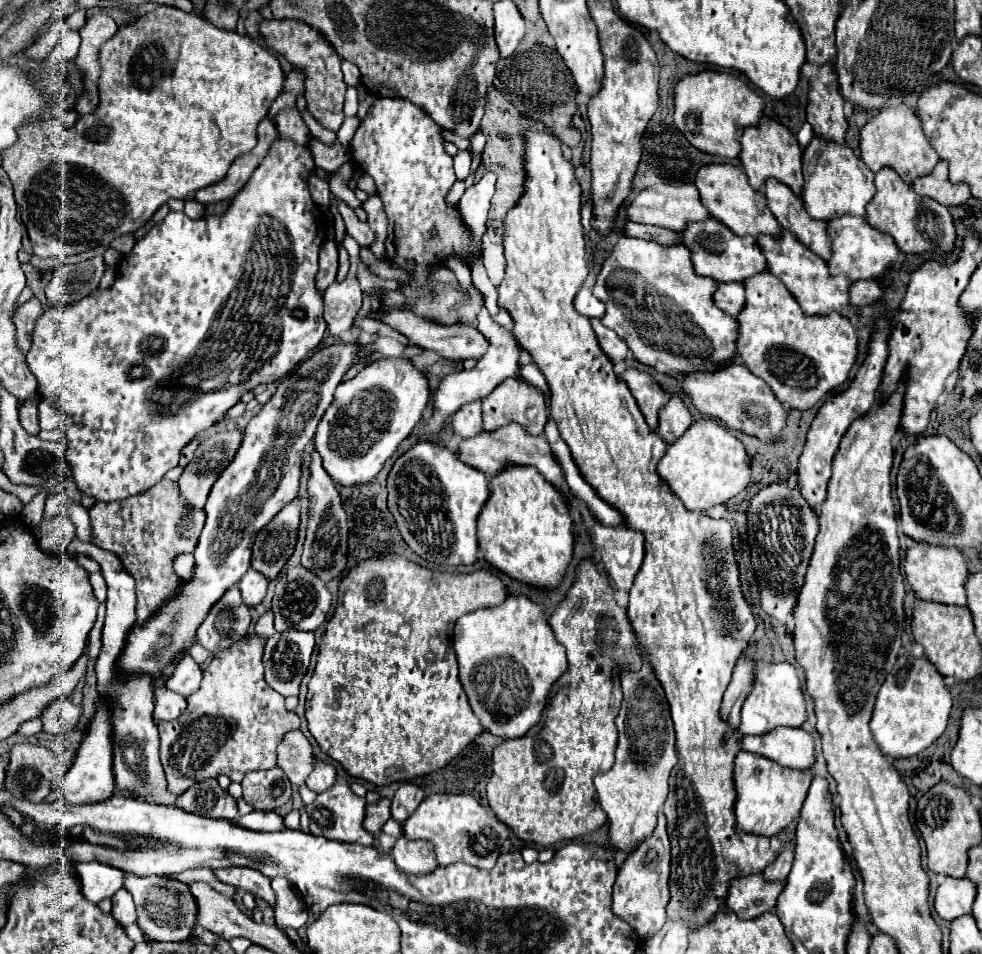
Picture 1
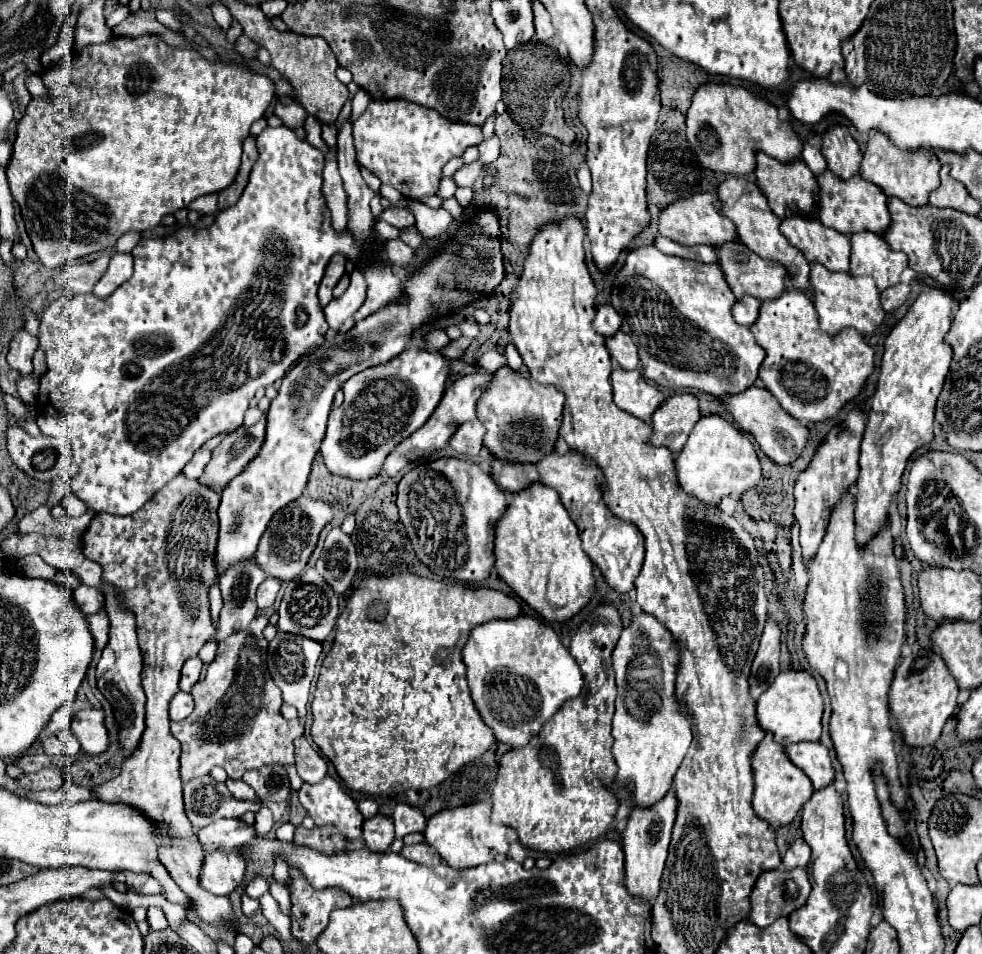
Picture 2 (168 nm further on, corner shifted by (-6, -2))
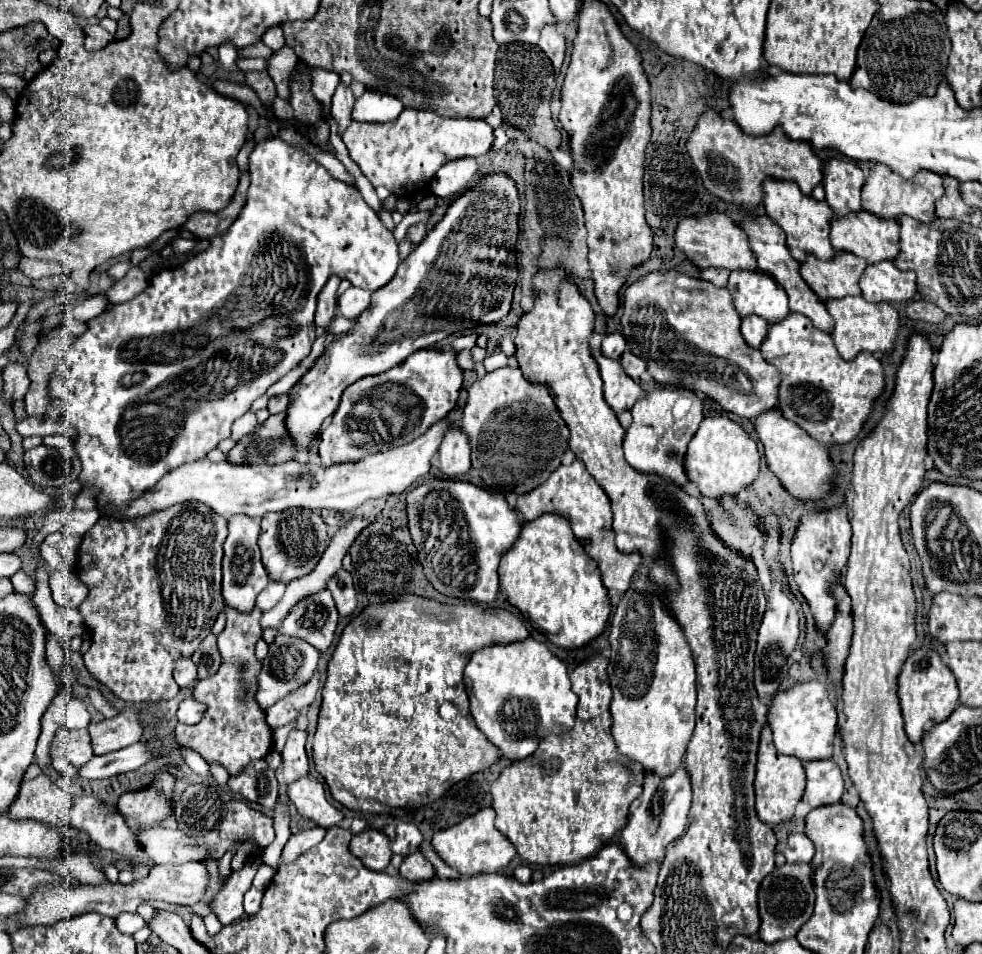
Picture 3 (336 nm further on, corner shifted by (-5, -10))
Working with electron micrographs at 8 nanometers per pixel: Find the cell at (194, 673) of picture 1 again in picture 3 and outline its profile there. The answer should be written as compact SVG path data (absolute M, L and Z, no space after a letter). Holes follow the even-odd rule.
M180 659L178 663L176 663L176 667L174 667L174 679L176 679L176 683L182 687L182 689L186 689L186 687L192 687L194 683L196 683L196 667L194 667L194 663L190 661L190 659Z

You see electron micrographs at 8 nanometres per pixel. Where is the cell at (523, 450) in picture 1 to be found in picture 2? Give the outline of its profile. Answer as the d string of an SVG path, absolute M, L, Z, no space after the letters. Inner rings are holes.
M569 451L565 455L559 455L559 453L551 453L547 455L547 459L543 459L541 463L537 465L523 465L519 467L519 463L515 465L509 465L509 463L497 463L499 459L493 459L493 479L497 481L497 485L503 489L503 491L509 491L509 493L519 493L527 487L531 487L533 483L541 483L545 487L551 487L559 493L561 497L561 503L565 505L565 509L569 511L571 519L575 521L575 525L579 527L581 531L581 541L583 541L583 549L585 553L591 557L591 561L601 569L605 581L609 583L611 589L615 589L617 593L627 593L631 587L633 587L633 581L635 577L639 575L641 571L641 563L643 563L643 535L639 535L639 529L629 523L629 521L619 521L615 519L615 515L611 515L611 509L607 507L607 503L603 501L603 489L601 485L605 483L605 477L603 477L603 471L597 467L597 463L587 457L587 455L581 455L581 453L575 453L575 451Z

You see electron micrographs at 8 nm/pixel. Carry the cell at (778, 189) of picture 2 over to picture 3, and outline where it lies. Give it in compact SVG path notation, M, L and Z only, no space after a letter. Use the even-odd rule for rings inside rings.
M766 177L764 179L764 209L770 219L774 219L782 231L786 233L786 245L794 259L802 261L806 253L814 253L818 259L834 257L834 247L830 247L830 221L834 219L834 211L826 201L816 201L810 195L802 195L794 181L780 181Z

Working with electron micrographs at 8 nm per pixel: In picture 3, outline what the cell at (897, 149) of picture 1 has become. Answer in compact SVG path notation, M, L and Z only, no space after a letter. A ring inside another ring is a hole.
M876 163L866 177L866 185L862 187L862 205L866 211L874 211L874 215L884 217L884 219L898 219L902 213L928 223L932 221L934 215L934 201L944 195L942 189L942 177L934 175L932 171L922 171L922 185L914 185L914 181L902 179L902 175L890 171L890 167L882 167Z

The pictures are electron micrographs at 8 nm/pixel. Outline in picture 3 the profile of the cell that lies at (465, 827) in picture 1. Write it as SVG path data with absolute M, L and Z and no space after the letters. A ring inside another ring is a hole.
M486 807L478 813L466 817L464 821L434 833L432 837L434 851L442 857L446 865L456 869L460 875L476 873L496 873L500 867L506 867L516 855L516 847L494 827L494 809Z

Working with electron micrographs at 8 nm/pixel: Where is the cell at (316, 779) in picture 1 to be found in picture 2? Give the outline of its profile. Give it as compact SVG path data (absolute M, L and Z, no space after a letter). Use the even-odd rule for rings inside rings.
M305 737L295 739L295 767L303 781L319 783L319 779L327 777L325 759L309 745Z

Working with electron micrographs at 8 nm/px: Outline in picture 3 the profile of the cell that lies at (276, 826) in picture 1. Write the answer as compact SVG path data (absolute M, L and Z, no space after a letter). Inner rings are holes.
M152 827L152 829L136 829L136 837L148 857L156 865L178 865L190 861L208 859L210 849L198 847L190 835L182 835L178 827Z

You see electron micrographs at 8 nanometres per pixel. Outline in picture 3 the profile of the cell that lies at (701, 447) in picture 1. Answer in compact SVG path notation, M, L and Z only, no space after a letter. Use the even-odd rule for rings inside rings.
M714 415L706 417L692 437L684 457L684 469L688 479L704 497L720 499L722 495L738 495L742 489L756 481L760 469L760 453L756 443L738 423L728 417Z

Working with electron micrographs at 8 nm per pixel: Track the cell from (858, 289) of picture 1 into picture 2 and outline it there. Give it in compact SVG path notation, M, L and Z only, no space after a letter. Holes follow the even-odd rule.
M899 283L895 287L889 287L885 291L881 291L881 303L883 303L883 309L885 311L893 311L897 309L899 305L903 305L907 301L911 293L911 287L905 285L905 283Z

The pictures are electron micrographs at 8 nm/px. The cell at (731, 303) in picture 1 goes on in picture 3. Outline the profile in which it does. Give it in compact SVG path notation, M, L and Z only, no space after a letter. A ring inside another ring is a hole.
M748 315L742 317L742 337L750 347L760 347L764 337L768 333L768 323L766 319L758 319L758 315Z

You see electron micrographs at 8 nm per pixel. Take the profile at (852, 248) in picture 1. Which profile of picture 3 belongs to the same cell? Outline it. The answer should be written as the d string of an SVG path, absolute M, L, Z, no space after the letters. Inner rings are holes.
M892 261L874 263L864 269L860 289L866 301L906 303L916 295L916 275L914 271L898 271Z

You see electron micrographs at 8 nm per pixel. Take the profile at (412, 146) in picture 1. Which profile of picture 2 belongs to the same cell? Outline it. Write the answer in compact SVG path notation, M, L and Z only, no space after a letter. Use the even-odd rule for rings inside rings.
M373 99L365 109L365 113L353 121L353 137L355 137L357 161L363 167L367 167L373 175L377 175L381 183L389 183L395 189L399 189L401 195L413 195L413 197L435 195L441 181L443 165L453 157L461 157L467 147L479 145L483 141L483 133L479 125L449 121L447 117L439 115L435 109L409 103L405 99L383 99L383 101Z

